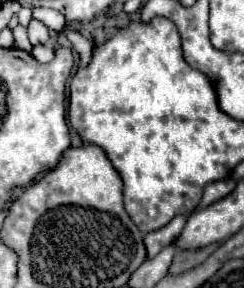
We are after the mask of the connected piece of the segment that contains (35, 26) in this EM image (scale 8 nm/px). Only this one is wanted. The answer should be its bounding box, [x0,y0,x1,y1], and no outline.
[28,19,50,45]

